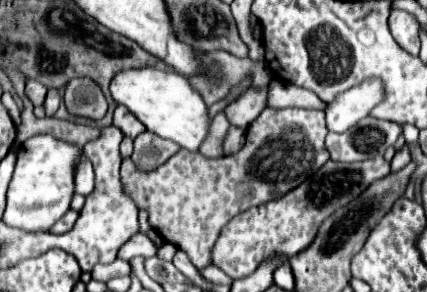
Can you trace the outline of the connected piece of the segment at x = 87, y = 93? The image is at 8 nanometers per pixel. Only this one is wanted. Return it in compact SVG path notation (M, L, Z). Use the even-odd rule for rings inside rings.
M74 78L66 86L64 104L70 114L86 116L92 120L102 118L108 110L108 102L102 94L102 88L94 80L88 80L88 78Z

